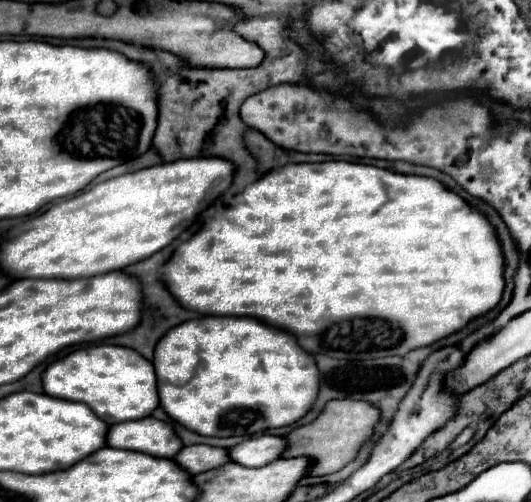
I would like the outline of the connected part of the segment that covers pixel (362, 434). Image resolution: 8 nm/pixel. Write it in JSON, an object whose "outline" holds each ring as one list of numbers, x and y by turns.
{"outline":[[330,400,314,422,310,422,308,426,300,426,286,436,288,448,282,456,308,456,312,460,310,476,326,476,338,472,356,458,362,442,372,436,378,420,380,410,372,408,372,404,364,400]]}

